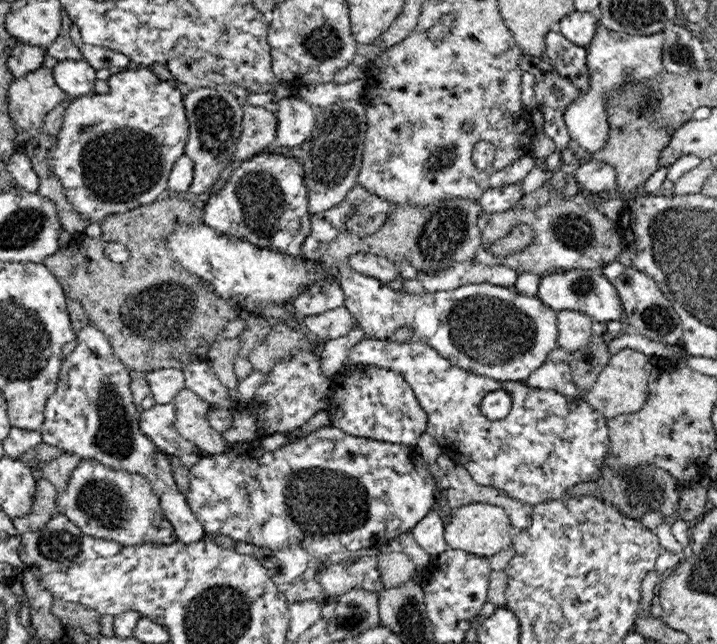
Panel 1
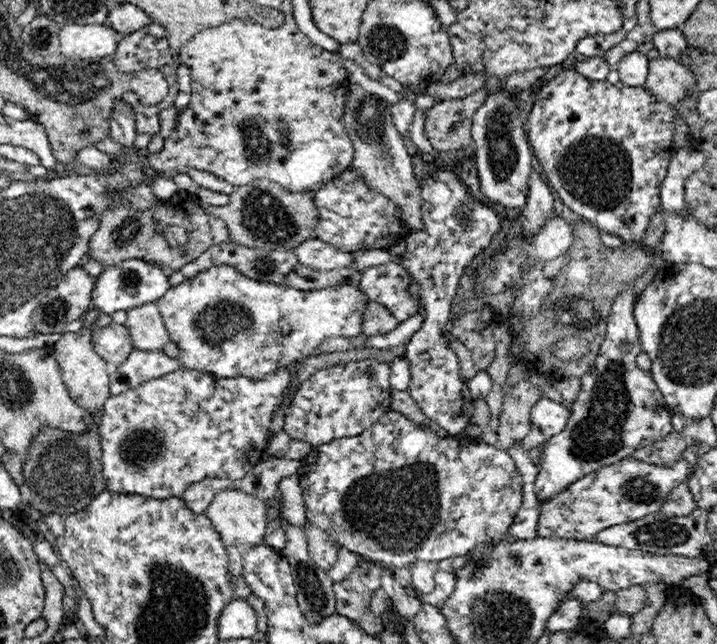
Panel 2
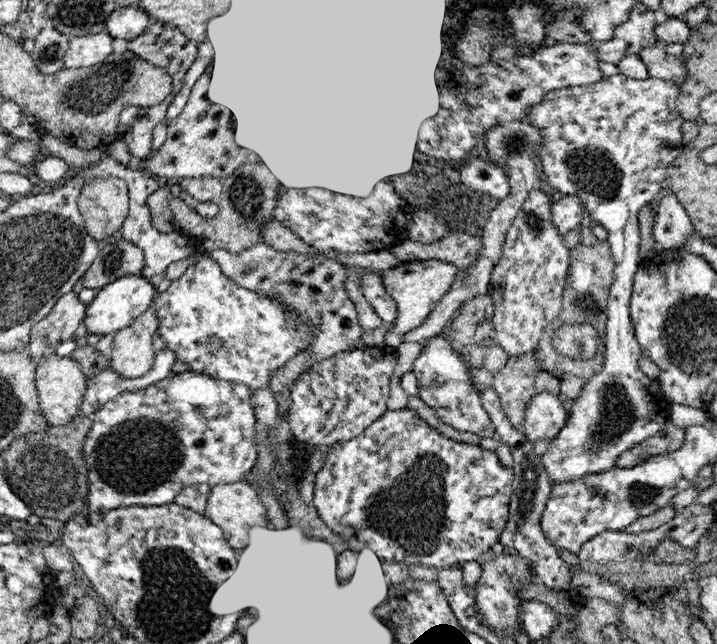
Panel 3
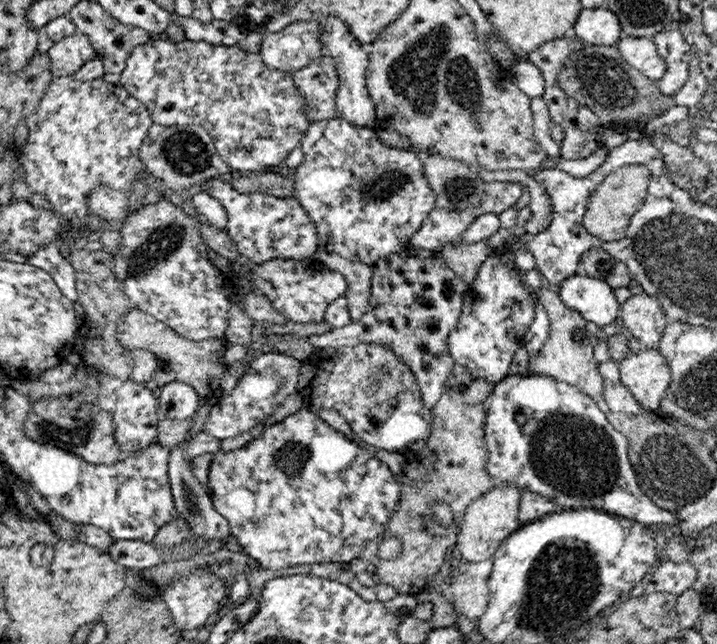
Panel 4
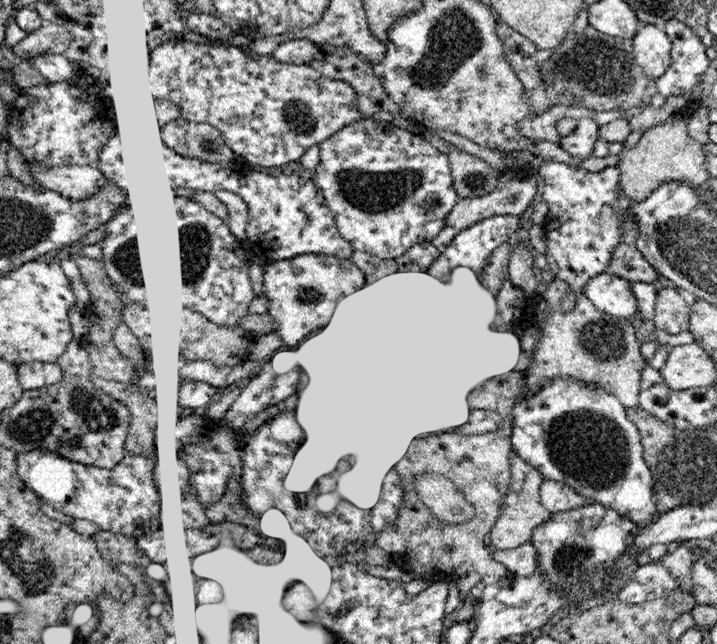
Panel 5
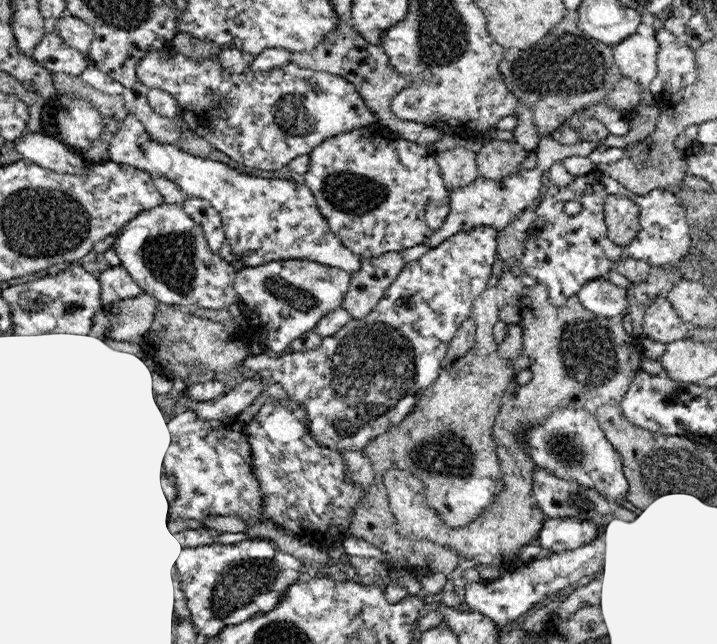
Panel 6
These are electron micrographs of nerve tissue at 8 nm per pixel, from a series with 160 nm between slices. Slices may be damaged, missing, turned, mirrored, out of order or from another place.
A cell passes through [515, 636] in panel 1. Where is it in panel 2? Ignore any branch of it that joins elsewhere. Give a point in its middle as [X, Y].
[237, 621]

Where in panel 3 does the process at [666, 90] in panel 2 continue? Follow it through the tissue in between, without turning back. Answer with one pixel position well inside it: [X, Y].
[660, 65]

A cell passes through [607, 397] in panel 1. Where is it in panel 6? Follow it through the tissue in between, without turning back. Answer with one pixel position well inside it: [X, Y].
[685, 361]

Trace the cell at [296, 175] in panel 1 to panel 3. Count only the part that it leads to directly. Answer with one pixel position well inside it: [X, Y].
[442, 382]

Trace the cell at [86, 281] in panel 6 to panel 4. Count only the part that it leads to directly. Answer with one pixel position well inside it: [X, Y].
[22, 312]

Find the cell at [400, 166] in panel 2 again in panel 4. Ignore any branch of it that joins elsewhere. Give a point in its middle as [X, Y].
[355, 103]

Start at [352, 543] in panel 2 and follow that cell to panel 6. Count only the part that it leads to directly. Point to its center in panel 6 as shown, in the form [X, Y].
[307, 487]

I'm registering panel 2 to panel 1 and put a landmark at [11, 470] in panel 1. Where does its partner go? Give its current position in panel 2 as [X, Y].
[710, 469]

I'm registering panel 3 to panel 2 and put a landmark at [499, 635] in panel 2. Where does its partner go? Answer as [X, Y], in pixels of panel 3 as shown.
[504, 637]

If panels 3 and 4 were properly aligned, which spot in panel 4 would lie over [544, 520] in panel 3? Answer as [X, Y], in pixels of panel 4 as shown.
[170, 518]

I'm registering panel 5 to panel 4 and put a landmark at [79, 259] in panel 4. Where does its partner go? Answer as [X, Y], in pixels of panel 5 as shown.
[78, 257]

